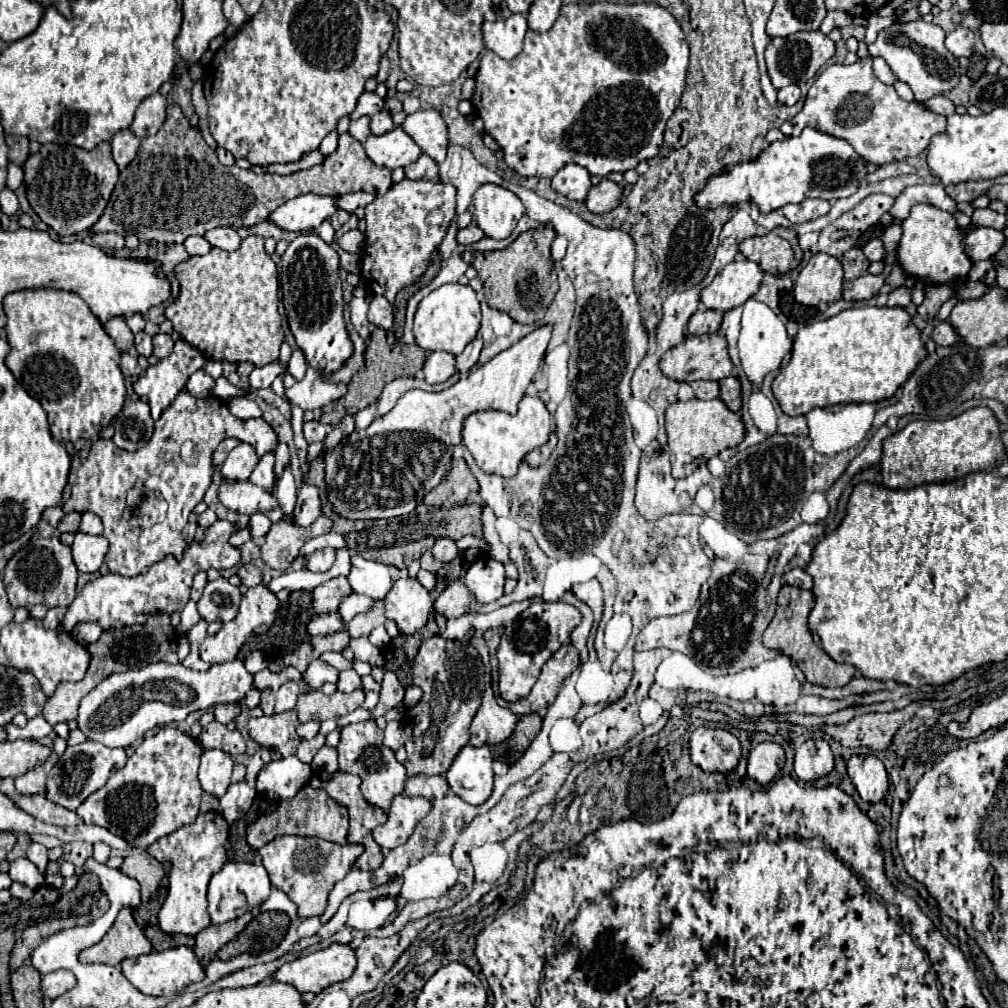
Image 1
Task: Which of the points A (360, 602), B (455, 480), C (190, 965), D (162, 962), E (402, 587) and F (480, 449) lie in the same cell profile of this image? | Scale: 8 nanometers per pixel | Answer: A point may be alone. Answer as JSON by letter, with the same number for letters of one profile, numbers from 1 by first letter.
{"A":1,"B":2,"C":3,"D":3,"E":4,"F":5}

